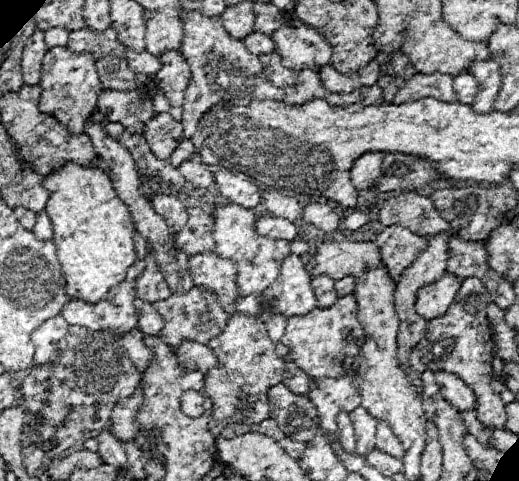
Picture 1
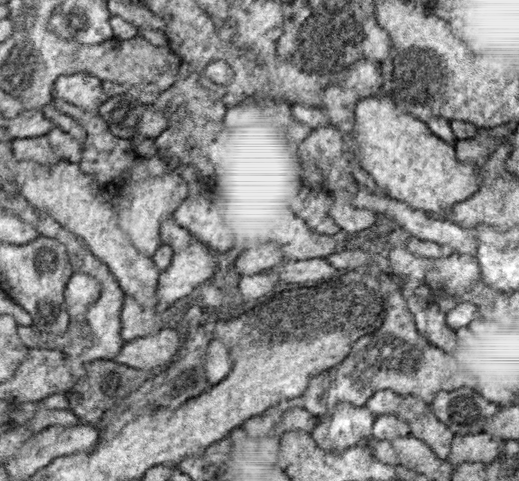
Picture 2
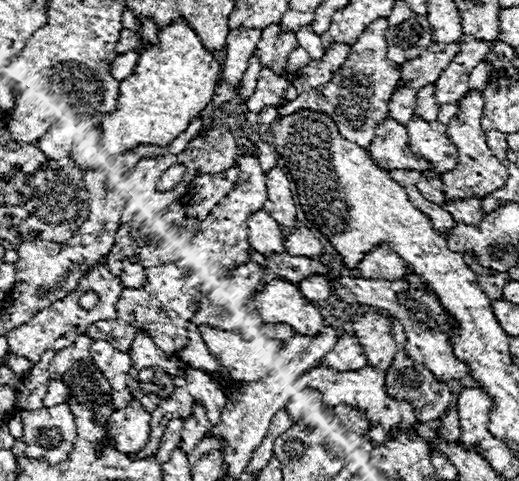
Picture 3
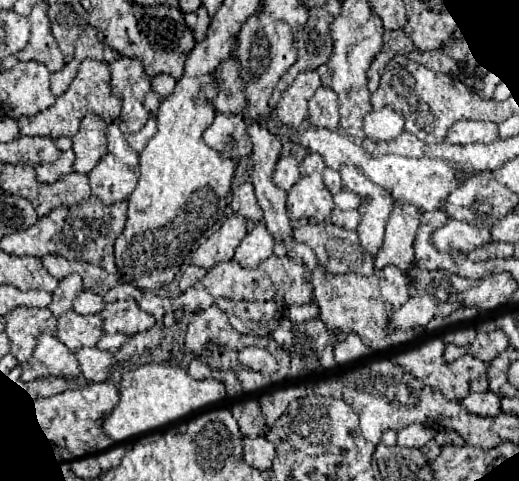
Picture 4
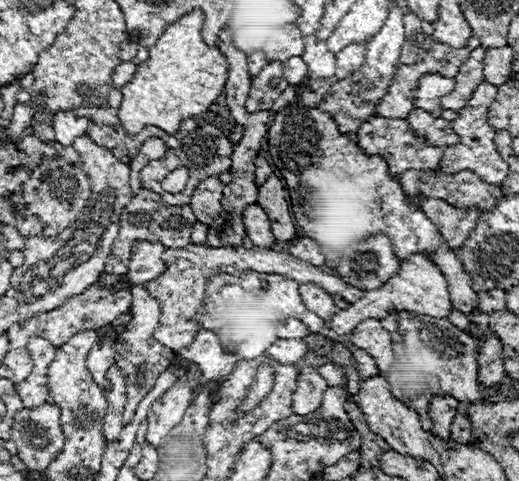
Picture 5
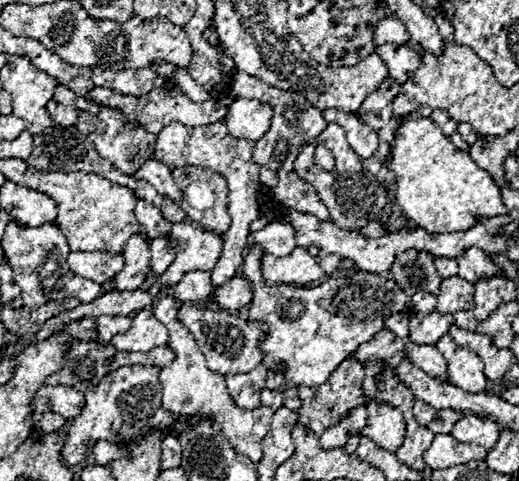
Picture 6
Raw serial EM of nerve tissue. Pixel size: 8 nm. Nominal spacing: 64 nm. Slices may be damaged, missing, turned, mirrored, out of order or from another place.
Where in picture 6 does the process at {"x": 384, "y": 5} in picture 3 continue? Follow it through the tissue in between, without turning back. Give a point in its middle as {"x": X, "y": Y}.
{"x": 465, "y": 370}

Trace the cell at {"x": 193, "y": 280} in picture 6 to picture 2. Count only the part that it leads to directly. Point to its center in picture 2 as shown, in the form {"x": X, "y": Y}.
{"x": 212, "y": 298}

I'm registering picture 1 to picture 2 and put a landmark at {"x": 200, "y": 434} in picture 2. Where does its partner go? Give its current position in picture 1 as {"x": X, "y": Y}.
{"x": 418, "y": 116}

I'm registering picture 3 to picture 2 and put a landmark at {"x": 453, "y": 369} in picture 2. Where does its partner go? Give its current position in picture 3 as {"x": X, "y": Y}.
{"x": 364, "y": 46}

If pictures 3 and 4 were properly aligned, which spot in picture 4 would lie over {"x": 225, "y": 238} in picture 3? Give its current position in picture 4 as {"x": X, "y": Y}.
{"x": 278, "y": 272}

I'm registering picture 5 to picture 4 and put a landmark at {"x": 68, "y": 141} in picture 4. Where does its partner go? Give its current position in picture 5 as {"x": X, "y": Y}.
{"x": 450, "y": 118}

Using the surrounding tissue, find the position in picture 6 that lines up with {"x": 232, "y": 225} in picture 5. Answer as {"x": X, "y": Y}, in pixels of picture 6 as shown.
{"x": 272, "y": 216}

